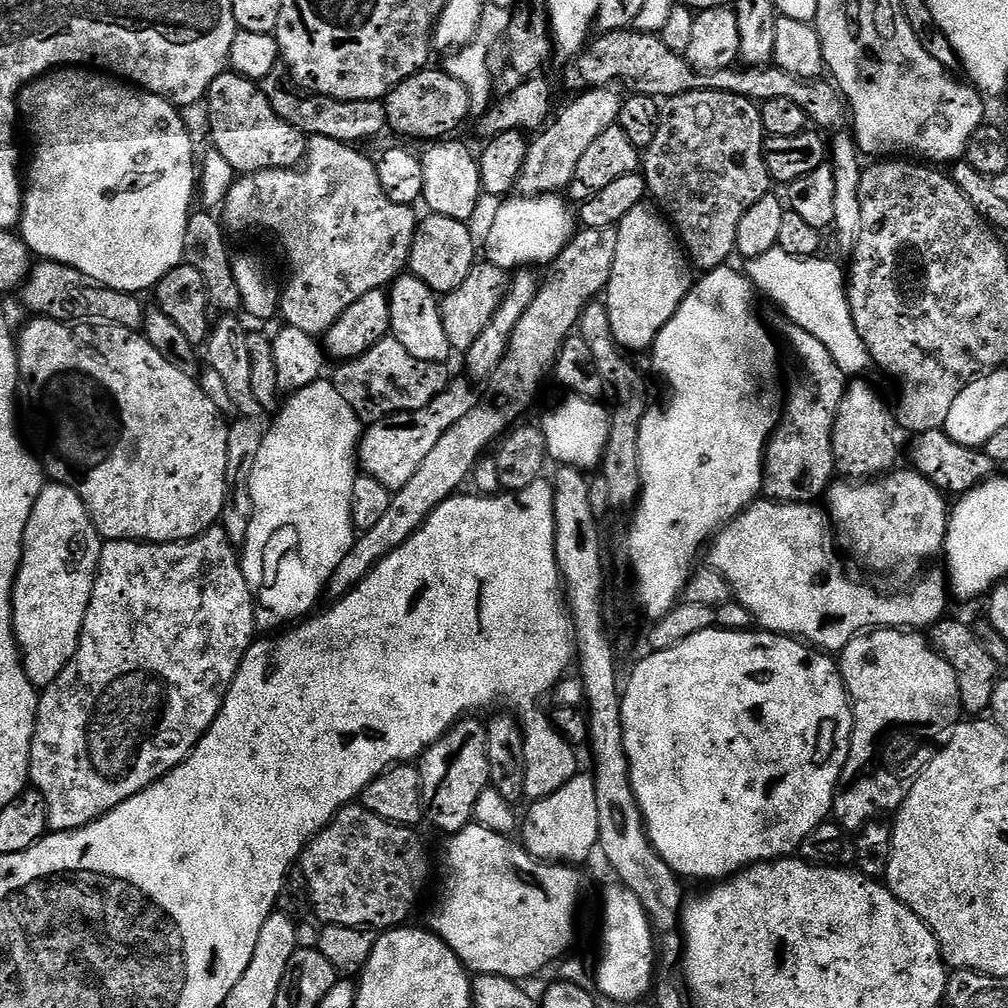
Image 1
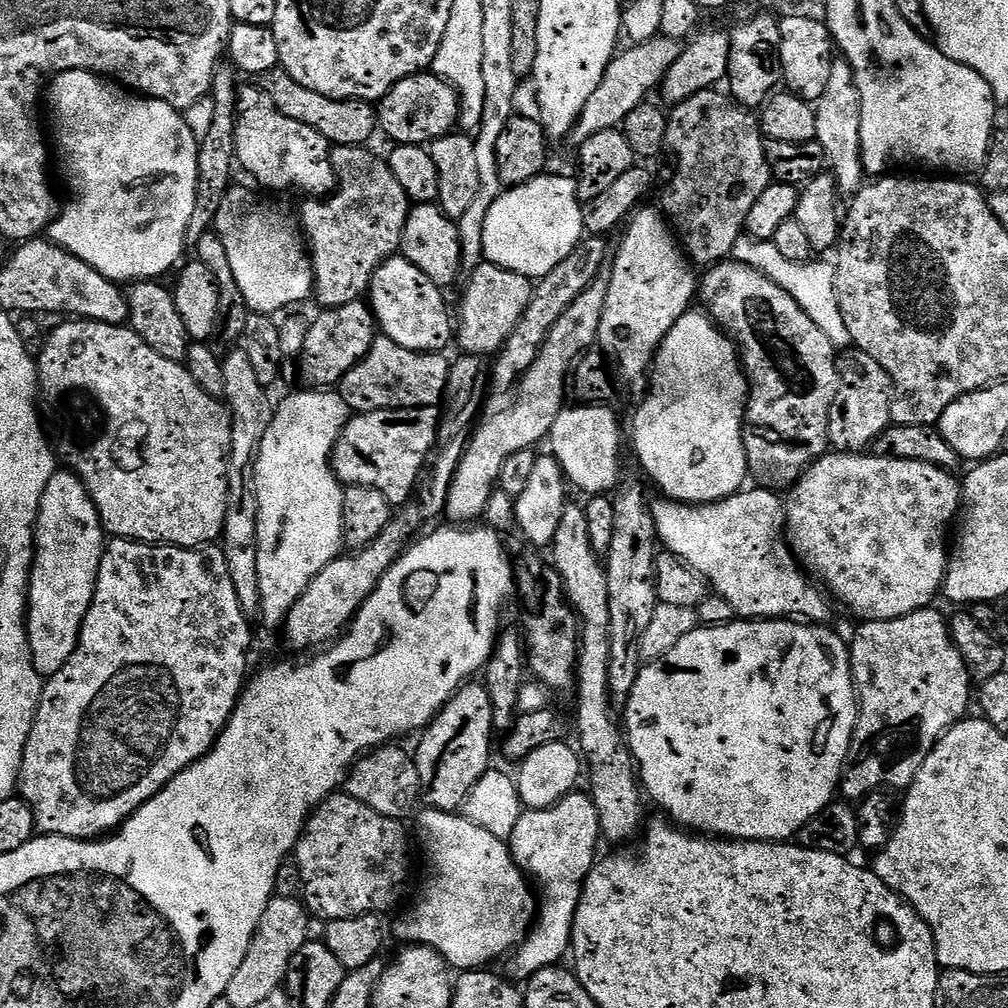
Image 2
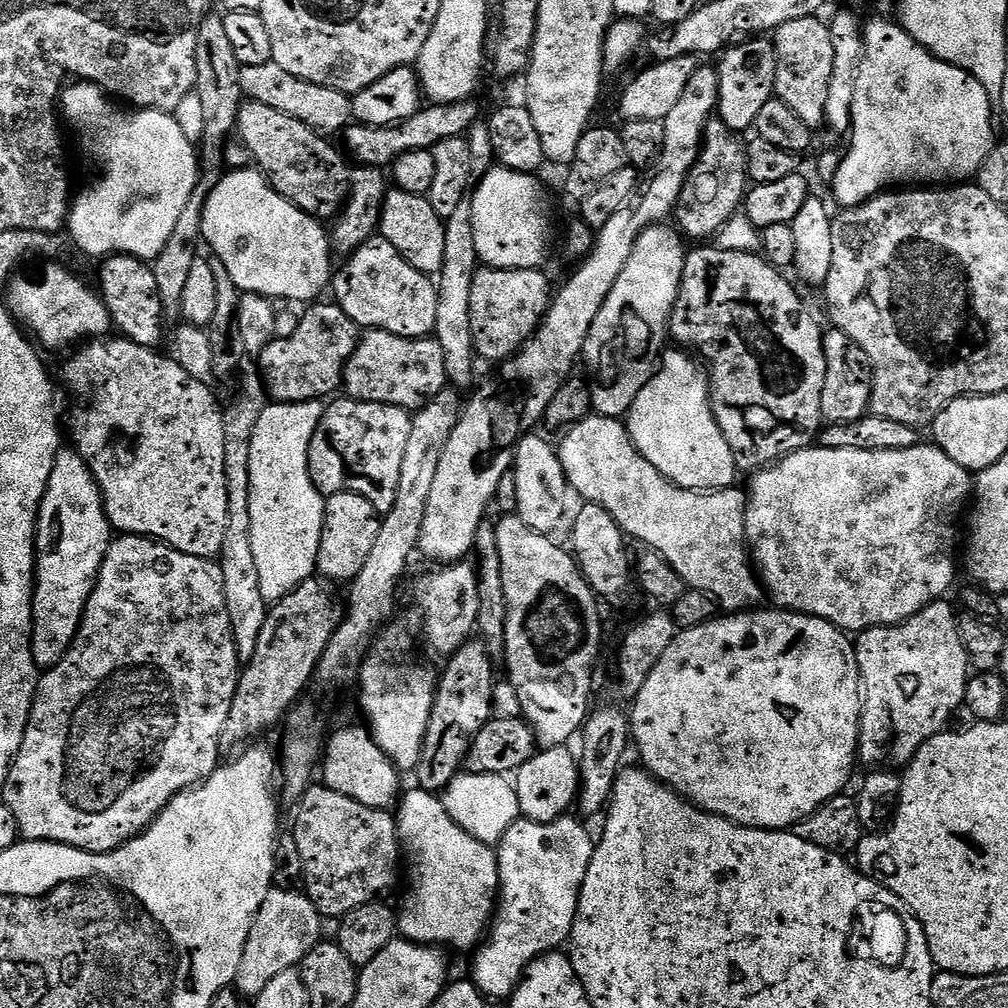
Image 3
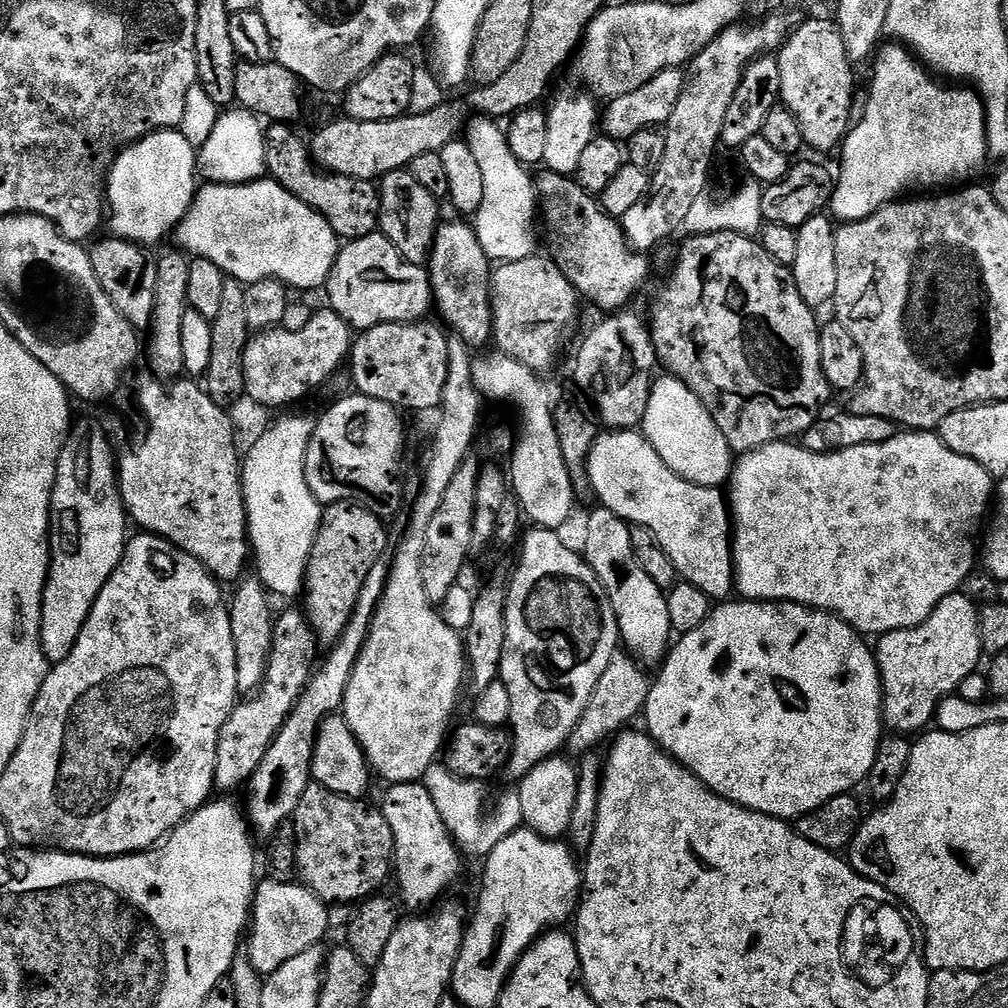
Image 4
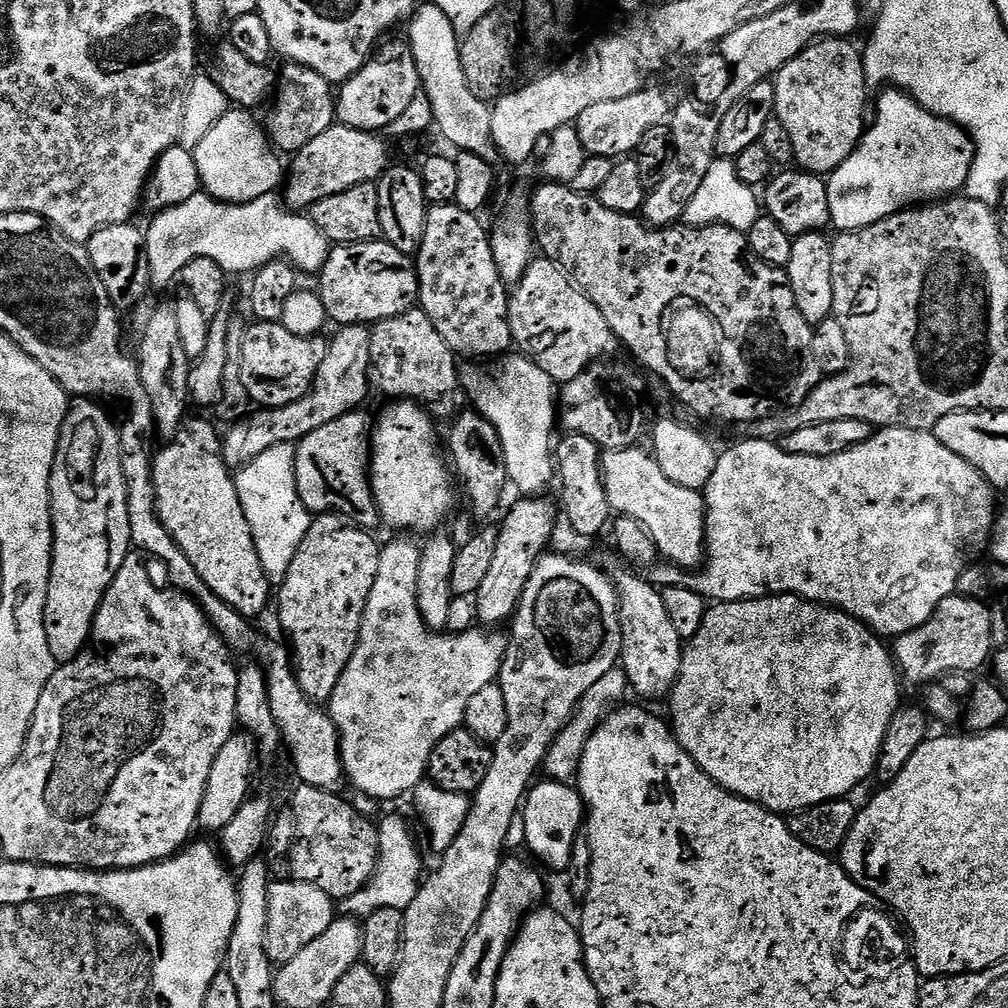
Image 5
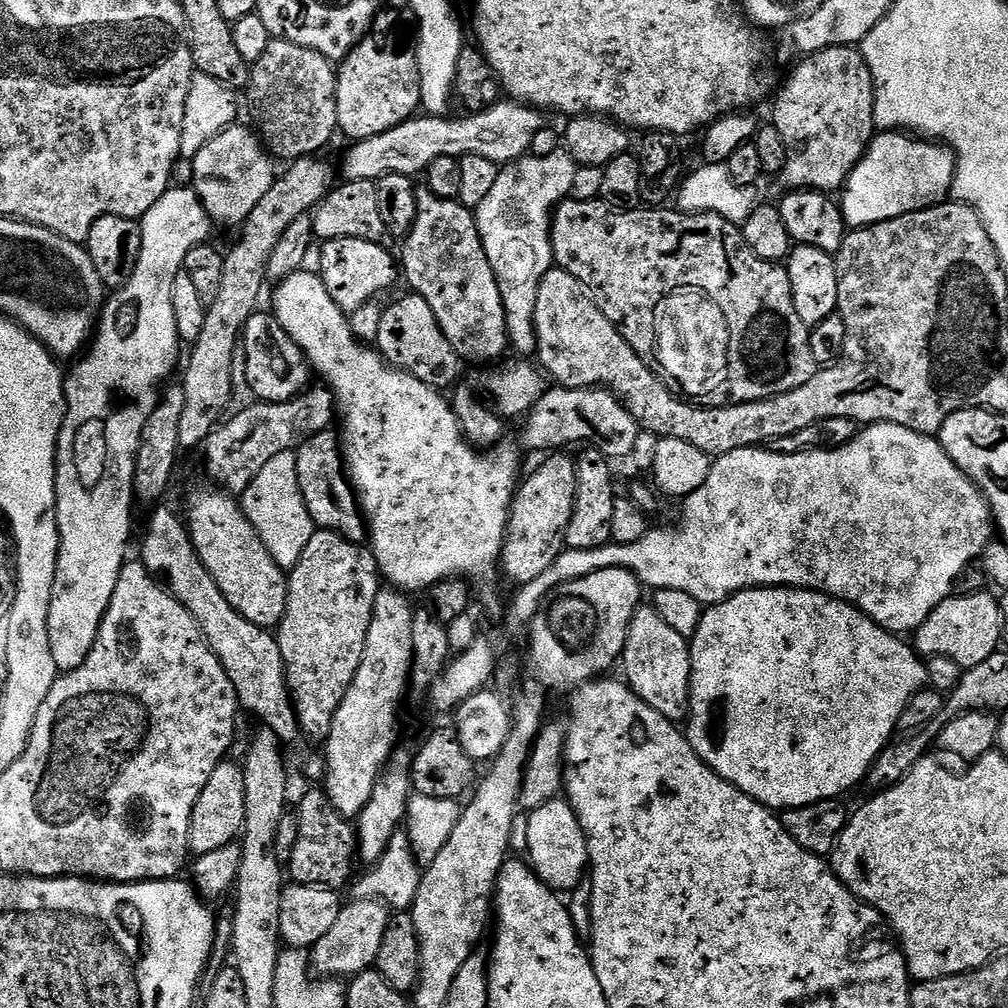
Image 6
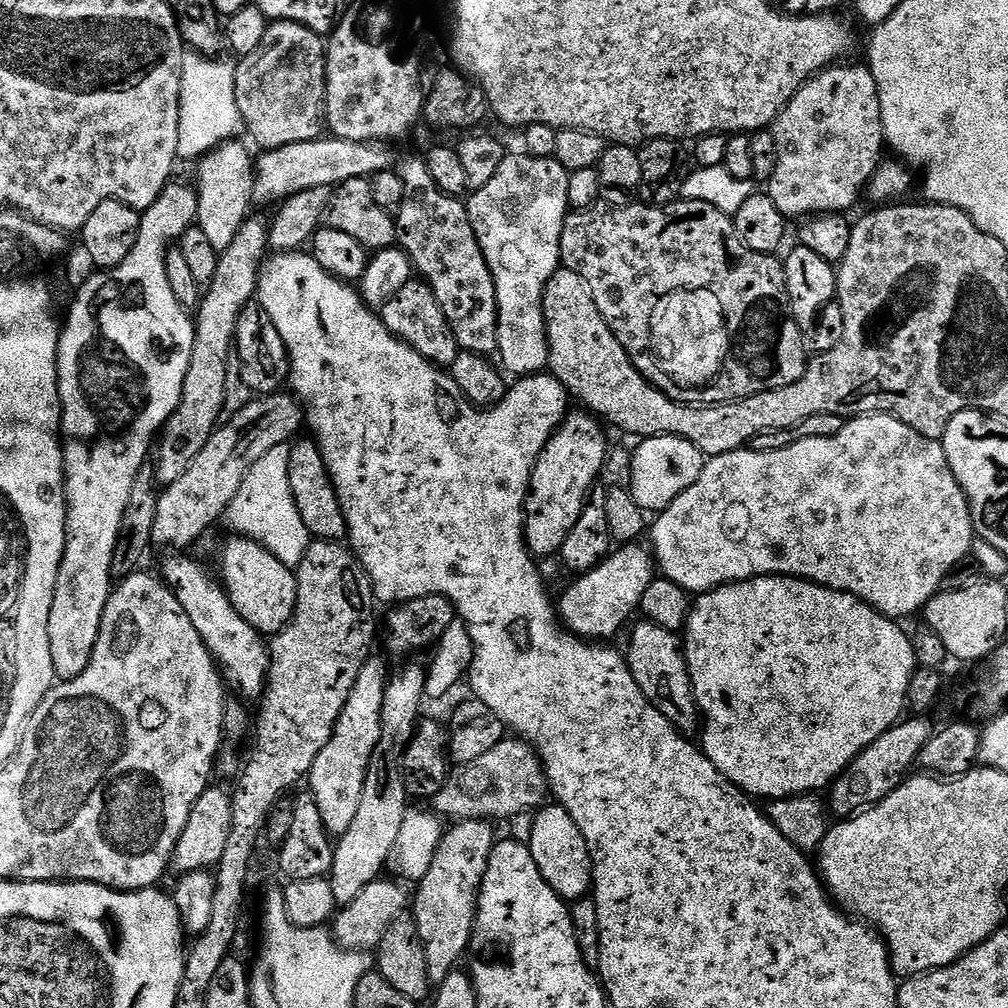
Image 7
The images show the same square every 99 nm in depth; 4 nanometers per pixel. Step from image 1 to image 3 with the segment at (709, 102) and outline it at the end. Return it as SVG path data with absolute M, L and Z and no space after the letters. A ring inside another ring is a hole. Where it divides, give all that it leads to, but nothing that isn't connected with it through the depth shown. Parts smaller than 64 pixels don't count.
M719 118L711 119L706 126L700 160L693 169L678 206L681 231L702 242L711 239L726 223L741 211L750 191L750 171L746 144Z

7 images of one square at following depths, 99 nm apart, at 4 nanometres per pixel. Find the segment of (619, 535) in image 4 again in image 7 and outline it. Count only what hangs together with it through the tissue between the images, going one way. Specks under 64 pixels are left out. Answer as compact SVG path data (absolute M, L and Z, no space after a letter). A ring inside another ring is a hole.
M639 621L639 625L633 630L630 644L626 647L626 659L630 666L631 674L642 690L647 700L655 709L658 709L676 729L687 736L694 735L700 728L699 708L696 702L696 695L693 693L692 680L689 678L688 664L685 662L683 643L675 632L663 630L657 624L648 621Z

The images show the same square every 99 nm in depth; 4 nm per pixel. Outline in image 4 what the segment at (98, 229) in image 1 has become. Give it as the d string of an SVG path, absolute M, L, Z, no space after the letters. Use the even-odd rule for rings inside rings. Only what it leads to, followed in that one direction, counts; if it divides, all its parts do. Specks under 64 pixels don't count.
M178 130L151 132L148 136L128 145L117 155L106 181L106 204L110 209L106 224L112 227L113 237L141 246L153 246L164 235L171 233L190 210L198 191L198 152L186 142Z

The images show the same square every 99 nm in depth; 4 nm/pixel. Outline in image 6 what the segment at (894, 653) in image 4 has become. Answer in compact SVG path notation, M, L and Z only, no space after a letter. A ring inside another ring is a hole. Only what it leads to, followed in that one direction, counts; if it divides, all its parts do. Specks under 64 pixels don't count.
M985 590L978 594L970 594L969 596L957 596L955 594L946 597L941 604L930 614L930 618L926 618L926 622L922 622L922 626L916 629L914 633L914 647L921 657L931 658L933 656L945 656L954 661L955 664L960 665L961 669L973 668L978 666L978 662L986 662L986 658L990 658L990 654L994 654L1001 647L1000 639L1002 639L1002 633L1000 630L1000 601L994 595L991 596L991 591Z

